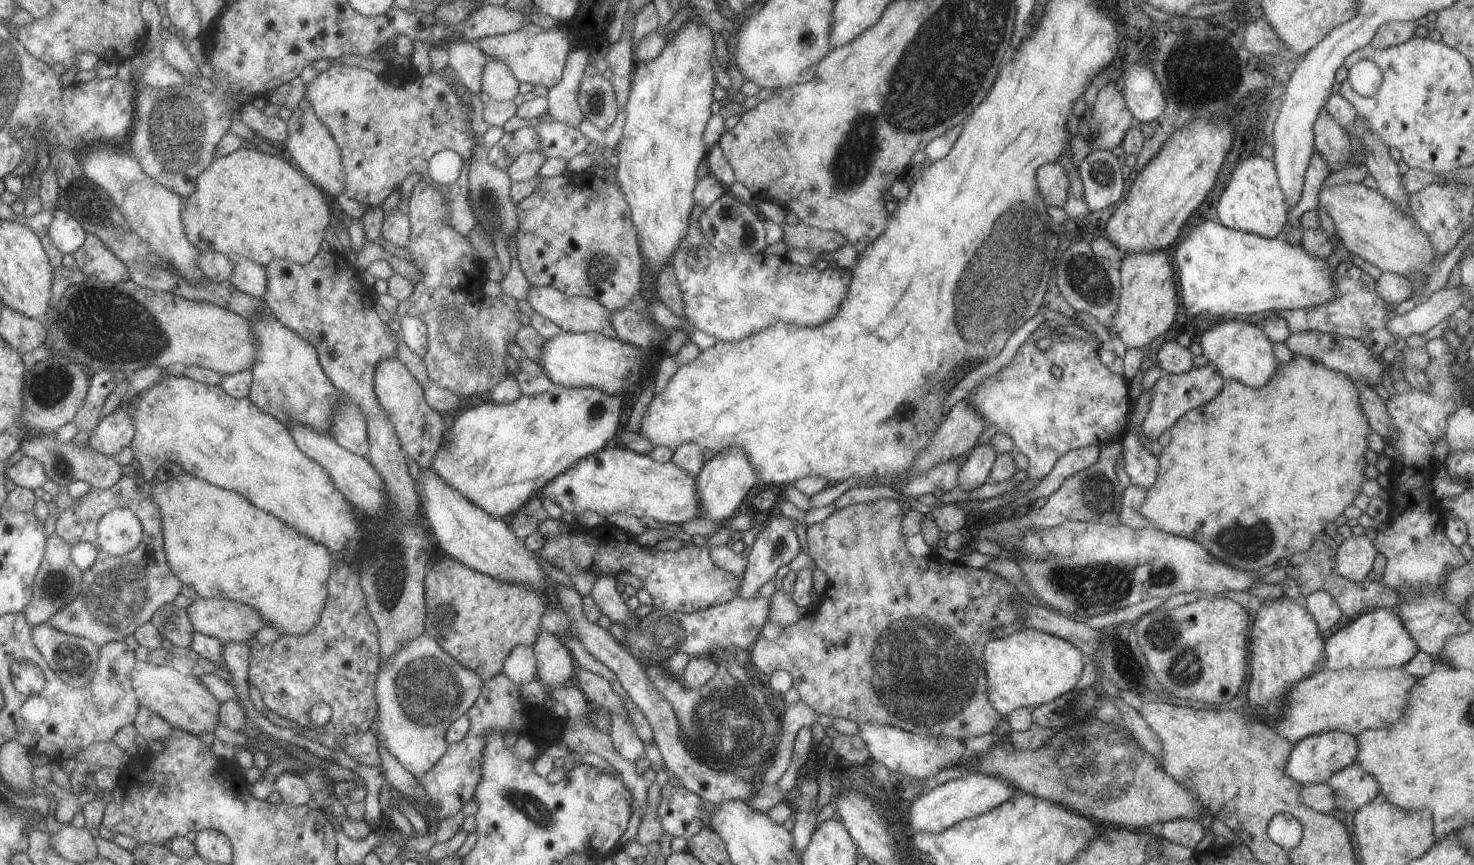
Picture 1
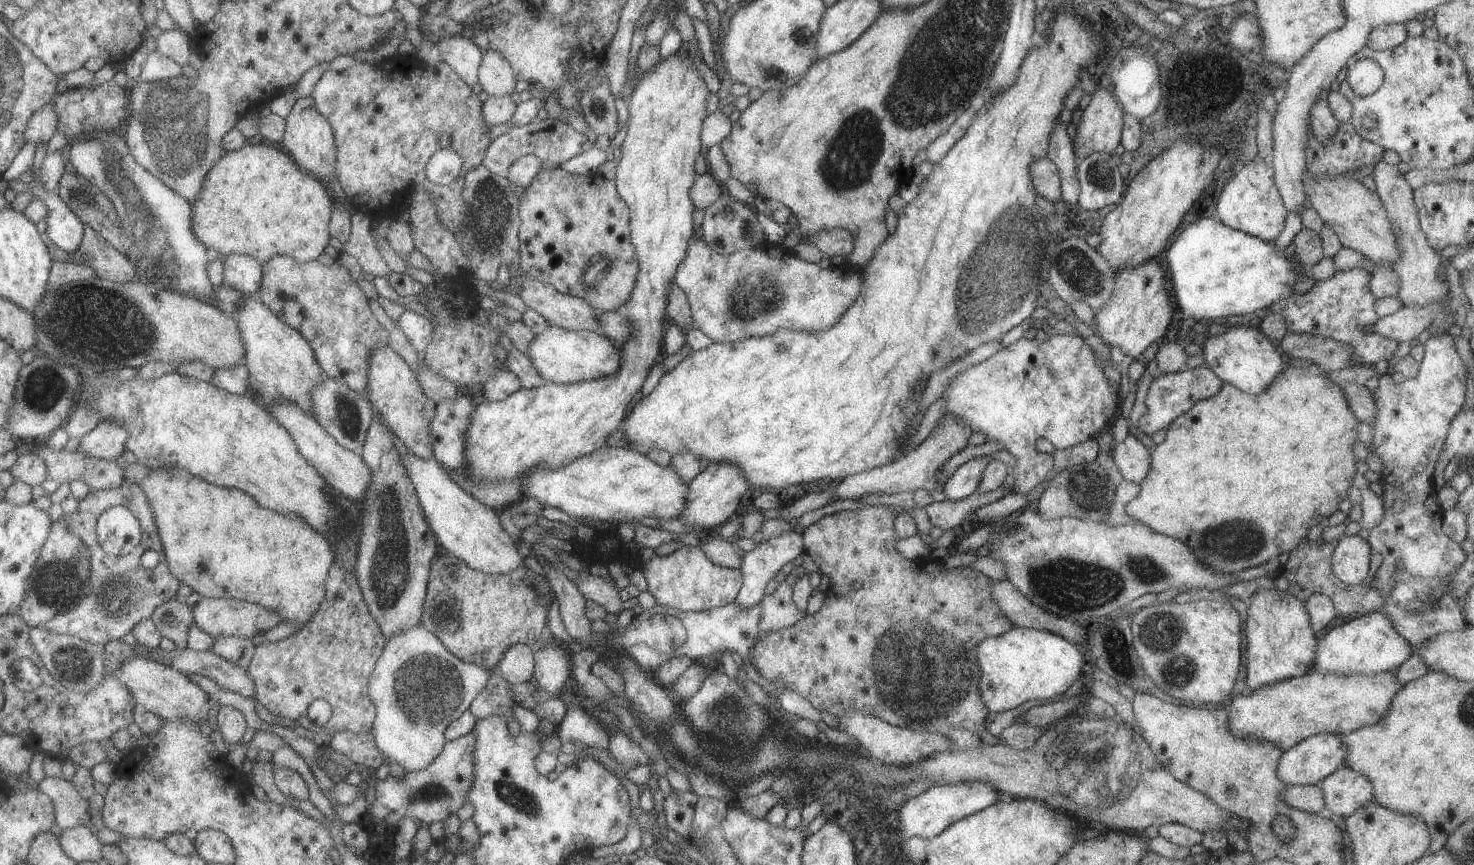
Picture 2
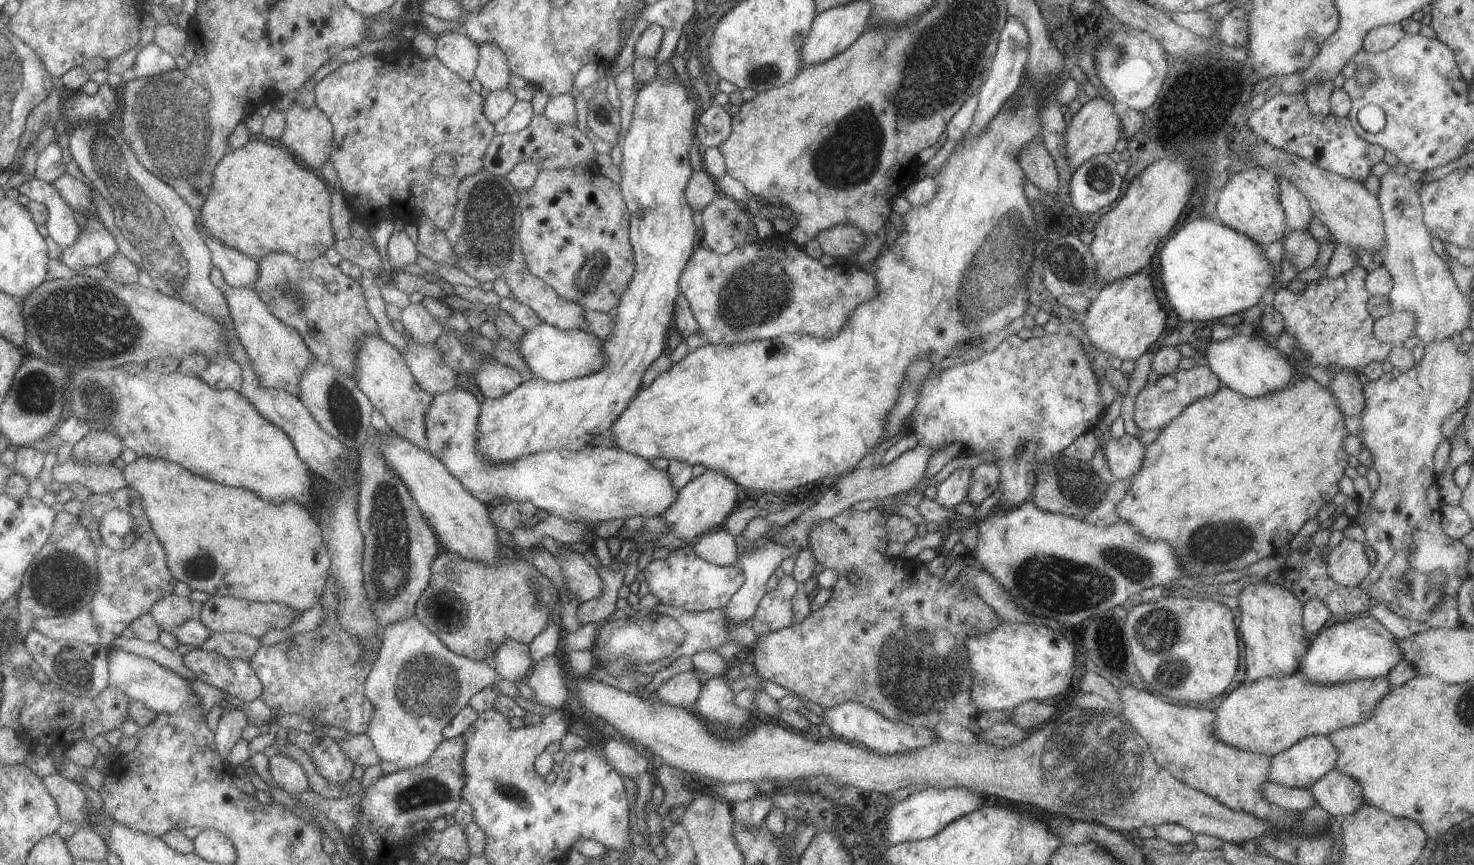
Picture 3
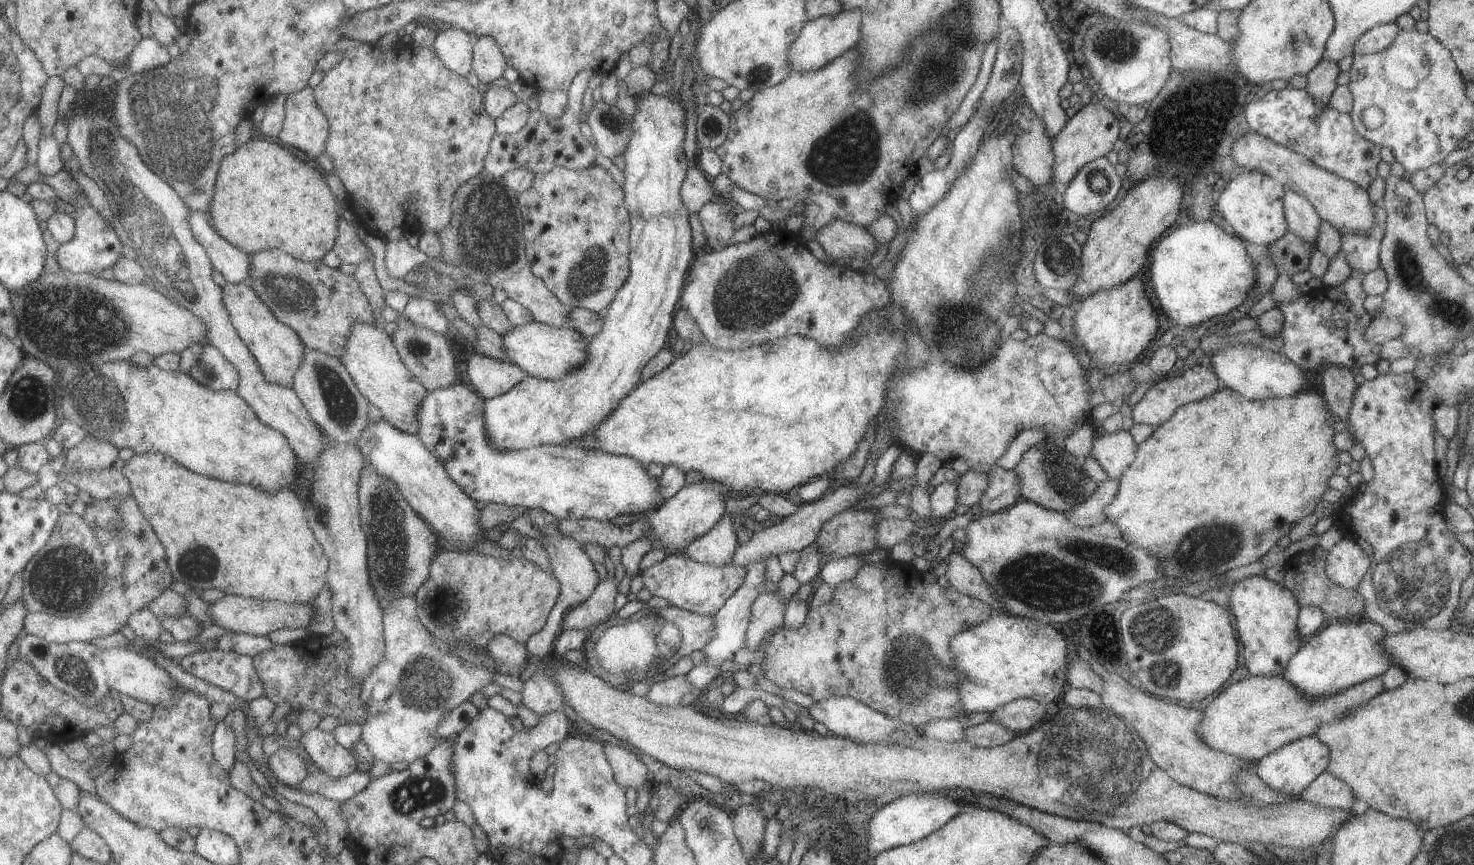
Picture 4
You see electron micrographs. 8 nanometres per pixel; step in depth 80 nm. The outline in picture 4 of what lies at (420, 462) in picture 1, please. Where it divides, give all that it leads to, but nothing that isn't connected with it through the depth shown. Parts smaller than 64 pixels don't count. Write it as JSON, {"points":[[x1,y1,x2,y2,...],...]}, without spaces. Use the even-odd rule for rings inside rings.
{"points":[[362,321,354,323,341,361,346,365,360,392,381,410,384,419,398,430,417,436,418,409,429,392,406,368,388,333]]}

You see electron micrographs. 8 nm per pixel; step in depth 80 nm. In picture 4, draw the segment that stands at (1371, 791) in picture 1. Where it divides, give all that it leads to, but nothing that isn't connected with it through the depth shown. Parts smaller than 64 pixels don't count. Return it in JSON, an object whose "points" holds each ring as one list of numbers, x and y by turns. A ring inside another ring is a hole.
{"points":[[1324,771,1301,794,1303,801,1314,803,1329,809,1353,811,1352,806,1356,802,1353,788,1341,778]]}

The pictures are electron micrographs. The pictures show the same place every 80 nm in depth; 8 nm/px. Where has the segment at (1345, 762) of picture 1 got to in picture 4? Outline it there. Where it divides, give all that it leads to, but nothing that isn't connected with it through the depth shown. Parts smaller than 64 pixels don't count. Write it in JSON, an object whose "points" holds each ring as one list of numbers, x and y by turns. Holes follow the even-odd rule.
{"points":[[1316,735,1299,738,1290,744,1275,750,1273,753,1262,757,1254,766,1256,774,1275,791,1282,791,1294,797,1300,797,1308,788,1311,782,1314,782,1329,767,1331,752,1327,744,1324,744]]}

